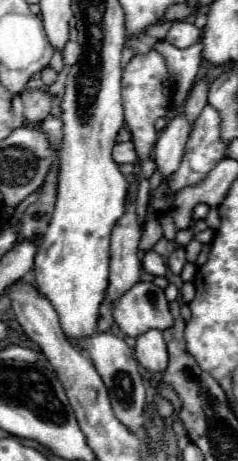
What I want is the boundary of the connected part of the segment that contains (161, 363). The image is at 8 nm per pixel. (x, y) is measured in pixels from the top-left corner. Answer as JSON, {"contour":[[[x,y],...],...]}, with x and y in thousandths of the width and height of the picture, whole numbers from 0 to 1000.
{"contour":[[[660,714],[609,718],[576,731],[567,774],[634,809],[693,805],[702,800],[702,753],[693,753],[676,718]]]}

